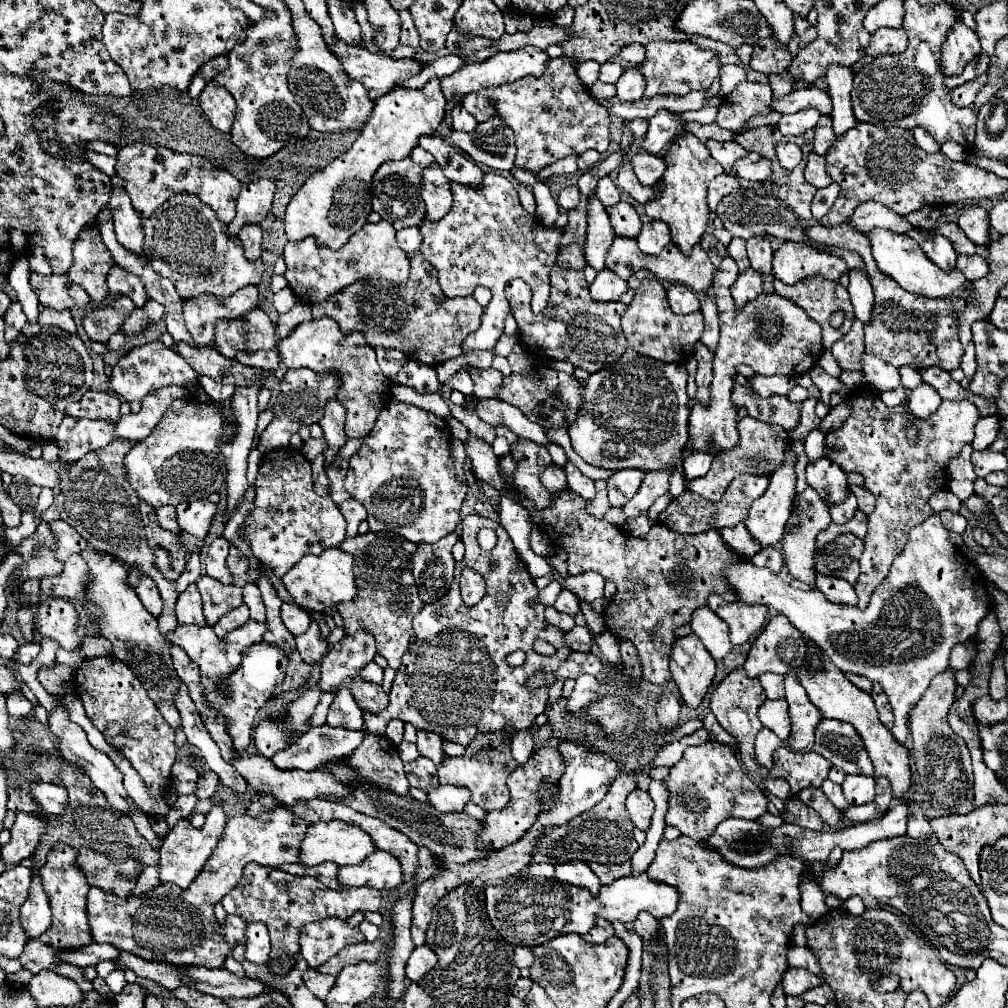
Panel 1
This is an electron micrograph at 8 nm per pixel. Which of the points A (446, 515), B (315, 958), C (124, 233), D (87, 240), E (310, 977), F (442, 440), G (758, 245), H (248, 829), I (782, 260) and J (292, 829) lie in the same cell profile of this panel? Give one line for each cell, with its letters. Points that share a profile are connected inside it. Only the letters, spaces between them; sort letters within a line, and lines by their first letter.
A F
B
C
D
E
G
H J
I

